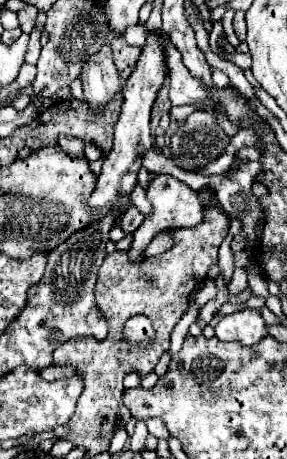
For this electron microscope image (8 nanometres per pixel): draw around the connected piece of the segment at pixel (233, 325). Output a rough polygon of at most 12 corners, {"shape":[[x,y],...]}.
{"shape":[[258,310],[226,314],[216,338],[252,346],[266,334]]}

